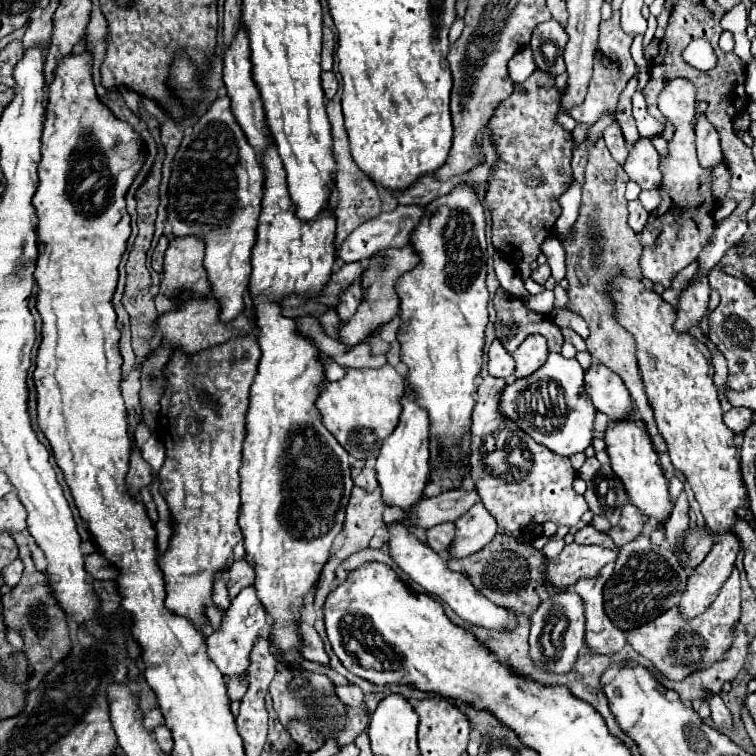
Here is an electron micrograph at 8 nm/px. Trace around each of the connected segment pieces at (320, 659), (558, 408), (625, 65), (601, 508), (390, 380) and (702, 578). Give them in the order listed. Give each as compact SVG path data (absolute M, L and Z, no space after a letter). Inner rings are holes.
M300 624L300 634L302 634L302 640L304 640L304 646L302 646L302 654L306 660L312 660L316 664L322 664L322 666L328 666L330 664L330 658L324 650L324 642L320 638L320 634L314 630L314 626L310 624Z
M550 352L546 364L532 374L532 382L536 382L536 380L554 380L556 386L558 386L556 394L560 394L560 396L554 396L556 400L552 402L552 406L554 406L554 416L552 416L554 418L552 420L554 428L544 430L544 432L538 430L538 434L534 434L532 438L538 444L548 446L552 452L556 452L560 456L572 456L574 452L584 452L592 444L592 430L594 430L592 422L594 422L594 410L596 408L592 406L592 400L588 398L588 394L584 390L584 370L582 370L582 366L574 358L568 360L562 354ZM564 412L566 412L566 416L564 416Z
M614 12L608 20L604 20L600 24L600 44L598 44L598 52L596 52L596 58L594 58L594 76L590 80L586 100L578 108L570 110L570 114L576 122L594 124L602 112L608 112L608 110L614 112L616 110L618 96L626 88L626 84L632 78L634 68L636 68L636 64L630 56L630 44L632 44L632 36L622 32L618 12Z
M586 458L578 476L584 478L588 490L584 498L590 504L596 504L596 514L602 514L612 526L620 522L622 506L628 504L628 494L620 482L620 478L610 470L610 464L600 464L596 458Z
M390 364L382 368L350 368L342 380L328 382L322 388L316 408L322 414L324 426L350 456L370 460L378 456L384 438L388 438L398 426L402 412L400 398L404 396L404 390L404 376L398 374Z
M724 534L704 558L704 562L696 566L678 604L684 618L694 618L704 612L706 606L710 606L724 580L732 574L738 550L738 538L734 534Z

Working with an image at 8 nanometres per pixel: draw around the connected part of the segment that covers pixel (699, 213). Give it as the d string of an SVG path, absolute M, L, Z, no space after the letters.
M676 78L672 80L658 98L660 112L672 122L674 136L668 142L668 154L660 156L660 172L664 176L660 186L662 202L658 208L654 208L648 216L648 222L644 230L638 234L642 244L642 256L640 256L640 268L642 276L654 284L662 284L664 288L670 288L674 276L684 270L688 264L692 264L700 250L708 246L712 230L716 226L714 222L714 208L718 204L714 192L712 192L712 170L704 170L696 158L696 144L694 144L694 86L684 80Z

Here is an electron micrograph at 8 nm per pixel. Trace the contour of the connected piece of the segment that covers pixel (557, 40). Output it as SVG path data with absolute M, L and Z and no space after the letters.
M556 20L538 24L534 28L534 34L530 40L536 68L544 70L544 72L550 72L550 68L558 68L558 72L550 72L550 74L554 74L554 76L562 74L562 70L564 70L562 52L564 52L566 42L568 42L568 36Z

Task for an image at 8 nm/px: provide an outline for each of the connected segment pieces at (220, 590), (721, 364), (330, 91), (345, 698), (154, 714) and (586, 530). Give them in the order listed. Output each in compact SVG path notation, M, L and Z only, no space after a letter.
M220 572L216 576L216 582L214 582L214 602L222 610L226 610L230 606L230 598L228 598L228 592L226 592L226 576L224 576L224 572Z
M719 350L711 351L712 363L715 369L713 376L713 381L717 389L721 390L723 393L726 393L728 388L725 386L726 378L728 375L728 368L726 359Z
M322 72L322 88L324 88L324 94L328 100L334 98L334 94L338 90L338 82L336 82L334 72Z
M350 684L350 686L336 686L336 694L342 702L356 706L356 708L364 708L364 694L358 686Z
M156 706L156 708L152 708L150 712L146 712L144 718L142 718L142 724L144 724L144 728L146 728L150 734L154 734L154 728L158 728L158 726L164 724L164 716L162 716L160 708Z
M594 526L580 528L574 534L574 542L578 542L578 544L598 544L598 546L604 546L604 548L612 548L614 546L612 538L608 538L608 534L604 534L604 532L598 532Z

